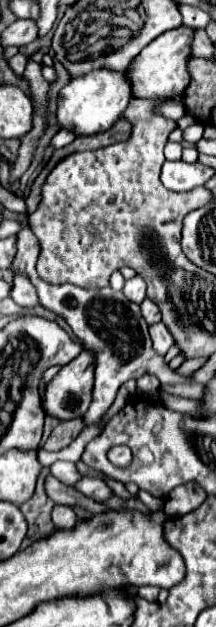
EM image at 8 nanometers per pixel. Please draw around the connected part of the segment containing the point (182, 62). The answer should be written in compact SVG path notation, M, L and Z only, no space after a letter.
M178 27L174 31L162 33L154 43L146 45L138 59L130 65L130 81L134 85L134 97L140 99L172 99L176 95L182 95L184 89L190 83L188 73L188 61L192 57L192 39L194 29L190 27Z

